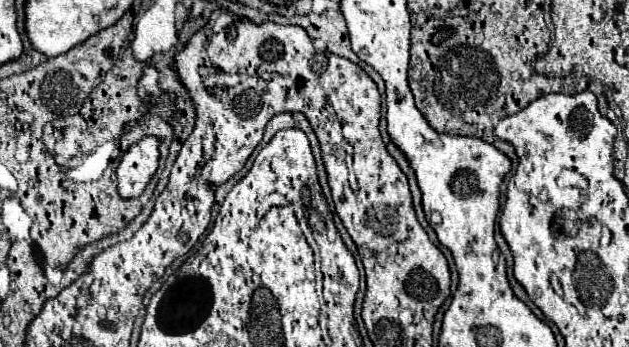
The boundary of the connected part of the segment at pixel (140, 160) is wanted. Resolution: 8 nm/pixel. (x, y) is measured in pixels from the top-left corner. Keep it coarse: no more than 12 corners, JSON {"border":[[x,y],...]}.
{"border":[[159,137],[133,143],[117,165],[121,199],[139,197],[159,167]]}

